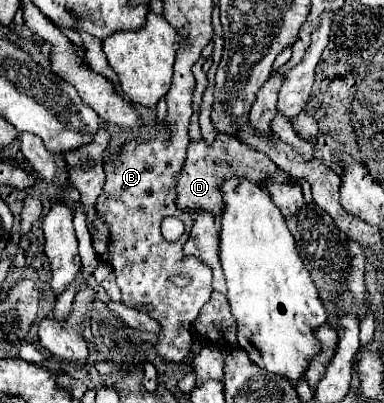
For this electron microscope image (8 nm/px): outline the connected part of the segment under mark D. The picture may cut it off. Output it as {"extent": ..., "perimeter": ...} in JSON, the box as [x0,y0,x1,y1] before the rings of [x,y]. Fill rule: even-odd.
{"extent":[176,136,290,216],"perimeter":[[[216,136],[216,142],[212,146],[206,146],[204,140],[200,142],[190,142],[188,146],[188,156],[184,162],[184,168],[178,176],[176,190],[178,190],[178,208],[186,212],[198,212],[206,210],[212,216],[222,214],[224,202],[222,202],[222,192],[220,186],[228,178],[248,178],[250,182],[256,182],[264,188],[268,180],[272,182],[290,182],[290,174],[278,168],[264,152],[258,152],[246,144],[242,144],[238,138],[232,136]]]}

